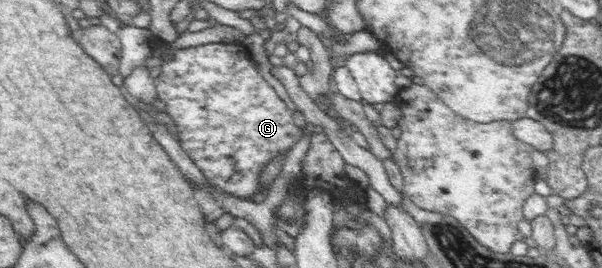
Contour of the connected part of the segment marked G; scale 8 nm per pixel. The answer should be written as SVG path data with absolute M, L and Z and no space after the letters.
M153 39L152 42L153 52L162 59L160 73L154 78L158 98L165 103L166 112L177 127L181 148L210 186L231 196L251 199L260 189L259 176L263 168L303 138L303 132L295 126L293 112L257 70L250 52L245 52L245 47L237 47L238 42L208 43L181 50L172 49L171 43L158 43Z

